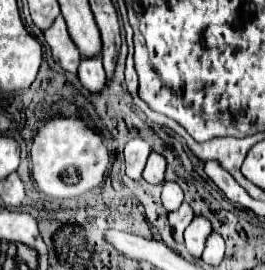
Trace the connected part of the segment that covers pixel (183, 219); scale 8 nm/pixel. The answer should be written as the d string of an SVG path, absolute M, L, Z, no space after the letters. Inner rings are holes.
M184 203L178 211L168 213L168 223L170 223L172 235L174 235L174 239L176 239L178 243L184 243L182 233L184 233L184 229L190 225L192 217L194 217L194 213L192 213L192 207L190 207L188 203Z

